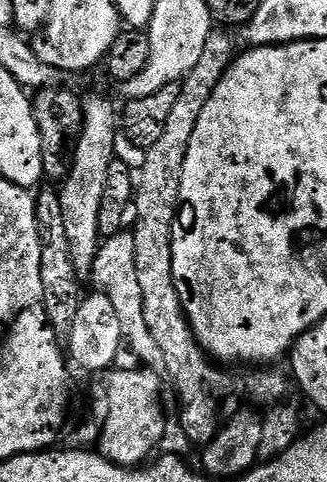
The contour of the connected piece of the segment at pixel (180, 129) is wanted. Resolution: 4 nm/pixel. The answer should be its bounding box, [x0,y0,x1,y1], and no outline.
[131,27,235,447]

